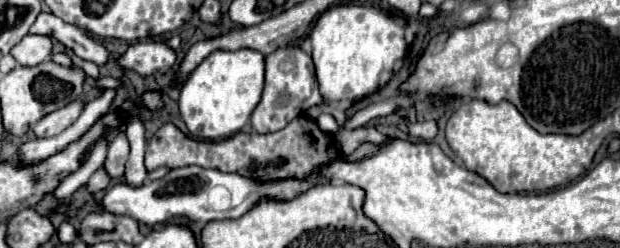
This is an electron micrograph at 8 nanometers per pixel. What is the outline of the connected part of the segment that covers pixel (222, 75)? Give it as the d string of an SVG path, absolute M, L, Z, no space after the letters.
M251 48L213 50L183 82L179 112L191 136L199 140L221 140L239 132L261 100L265 56Z

